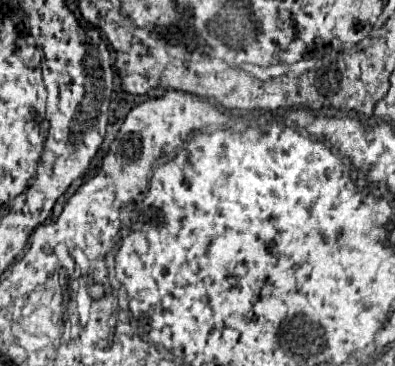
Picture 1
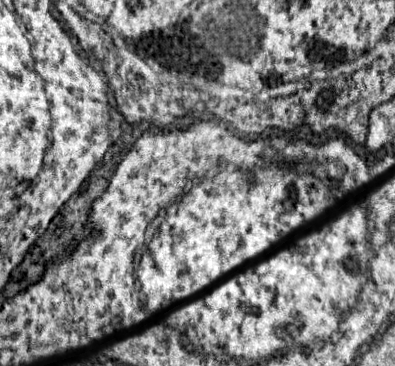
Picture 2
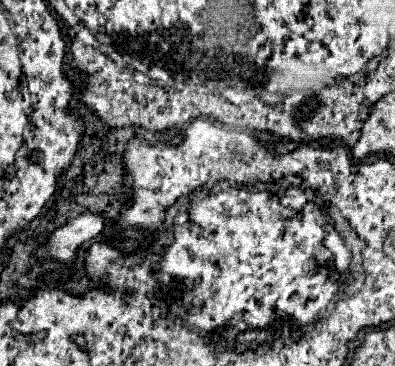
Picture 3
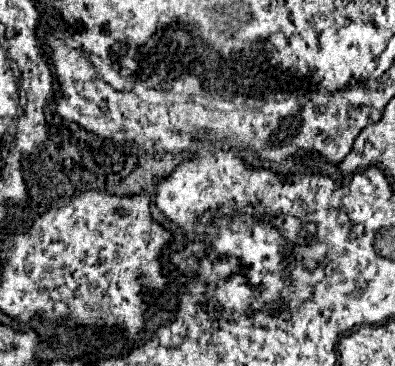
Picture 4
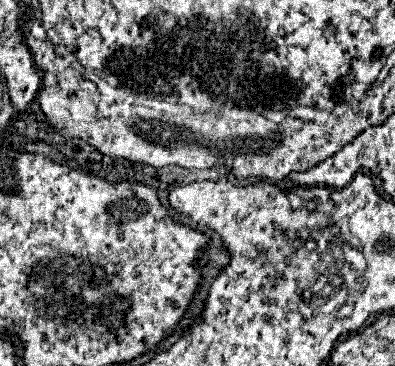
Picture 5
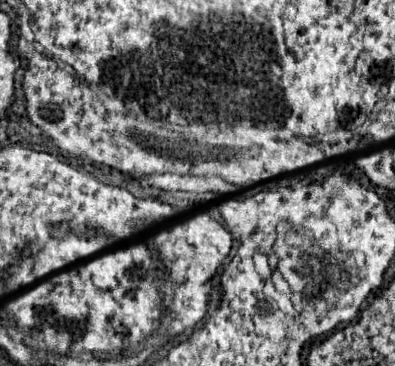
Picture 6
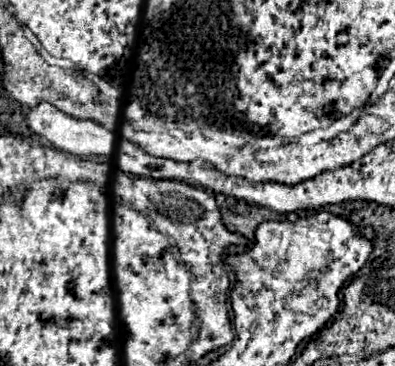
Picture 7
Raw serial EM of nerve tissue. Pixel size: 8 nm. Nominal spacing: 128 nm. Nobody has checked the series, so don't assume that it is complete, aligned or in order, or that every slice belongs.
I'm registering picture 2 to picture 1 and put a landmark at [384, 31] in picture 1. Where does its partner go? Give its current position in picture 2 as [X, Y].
[387, 33]

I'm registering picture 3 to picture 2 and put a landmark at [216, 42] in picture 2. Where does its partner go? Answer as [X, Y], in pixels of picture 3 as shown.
[214, 35]

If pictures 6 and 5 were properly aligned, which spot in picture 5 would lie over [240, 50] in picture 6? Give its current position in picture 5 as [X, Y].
[236, 40]

